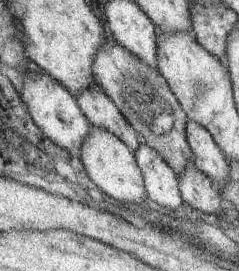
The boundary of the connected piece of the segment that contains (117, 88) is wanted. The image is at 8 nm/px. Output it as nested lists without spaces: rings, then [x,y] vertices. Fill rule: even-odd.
[[[107,38],[94,61],[94,77],[98,87],[117,104],[127,121],[137,130],[142,139],[156,149],[167,163],[180,174],[194,159],[194,153],[187,139],[189,117],[169,82],[159,69],[150,66],[143,58]]]

